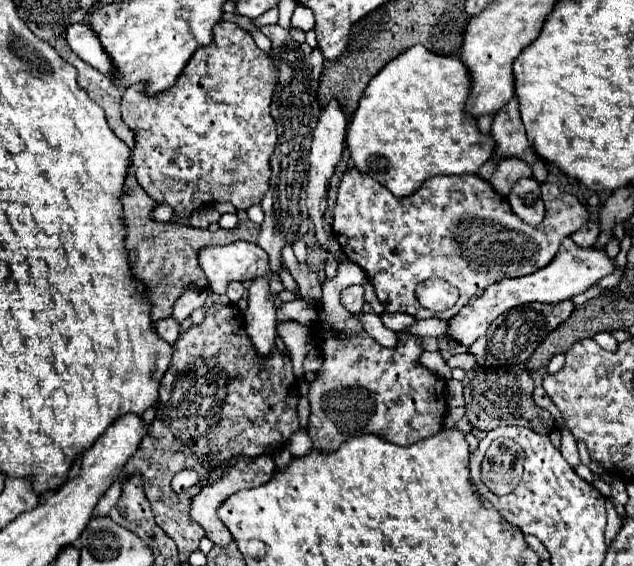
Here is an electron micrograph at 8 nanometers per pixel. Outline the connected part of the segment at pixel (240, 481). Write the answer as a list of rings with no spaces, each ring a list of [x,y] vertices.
[[[235,455],[231,457],[229,461],[221,461],[219,467],[211,469],[209,475],[207,475],[207,481],[201,485],[201,491],[191,499],[191,517],[205,529],[205,535],[225,547],[233,541],[229,529],[223,525],[221,519],[217,519],[215,511],[217,507],[221,505],[221,501],[225,501],[229,495],[241,491],[241,489],[253,489],[253,487],[259,487],[263,483],[267,483],[271,479],[275,471],[275,463],[273,463],[273,457],[271,455],[259,455],[259,457],[245,457],[245,455]]]

